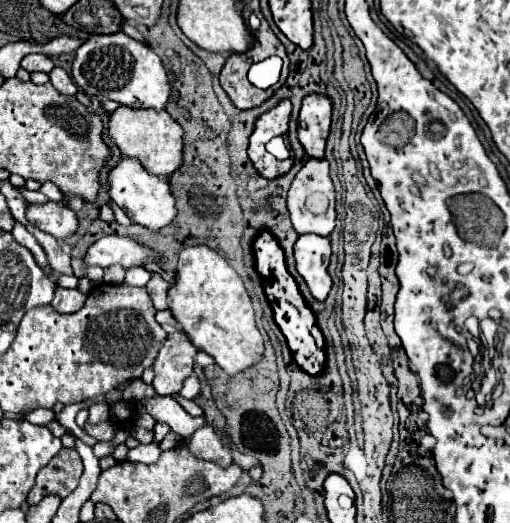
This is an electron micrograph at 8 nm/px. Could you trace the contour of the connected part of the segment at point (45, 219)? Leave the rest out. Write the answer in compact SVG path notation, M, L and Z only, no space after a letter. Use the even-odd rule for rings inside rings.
M44 203L44 205L30 205L28 211L30 221L40 227L42 231L54 235L56 239L66 239L76 233L78 219L76 213L60 203Z

